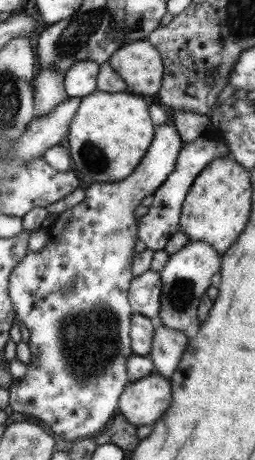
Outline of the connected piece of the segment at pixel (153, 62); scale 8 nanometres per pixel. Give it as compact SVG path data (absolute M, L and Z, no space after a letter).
M148 39L122 46L108 62L127 83L130 93L152 98L160 91L166 67L161 52Z

